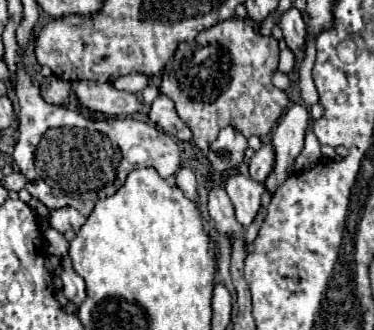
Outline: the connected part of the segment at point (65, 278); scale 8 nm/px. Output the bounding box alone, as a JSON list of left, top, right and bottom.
[61,257,85,307]

